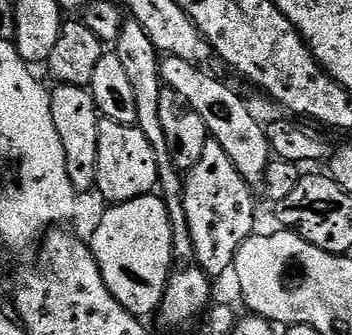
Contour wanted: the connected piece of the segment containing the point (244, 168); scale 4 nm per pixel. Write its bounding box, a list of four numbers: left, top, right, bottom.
[160,56,274,185]

